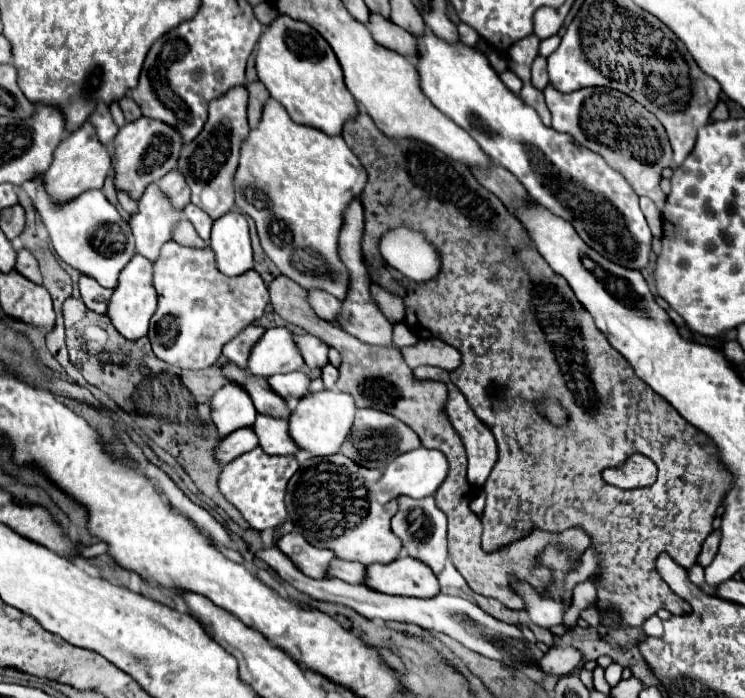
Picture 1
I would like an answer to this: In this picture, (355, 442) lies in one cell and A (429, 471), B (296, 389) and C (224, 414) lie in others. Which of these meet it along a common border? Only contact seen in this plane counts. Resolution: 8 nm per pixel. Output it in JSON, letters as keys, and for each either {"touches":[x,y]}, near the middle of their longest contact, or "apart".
{"A":{"touches":[404,453]},"B":"apart","C":"apart"}

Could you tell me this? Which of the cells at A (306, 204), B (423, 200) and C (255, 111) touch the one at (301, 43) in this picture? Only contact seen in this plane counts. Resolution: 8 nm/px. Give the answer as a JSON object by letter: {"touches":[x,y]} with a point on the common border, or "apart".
{"A":{"touches":[302,123]},"B":{"touches":[350,120]},"C":{"touches":[265,87]}}

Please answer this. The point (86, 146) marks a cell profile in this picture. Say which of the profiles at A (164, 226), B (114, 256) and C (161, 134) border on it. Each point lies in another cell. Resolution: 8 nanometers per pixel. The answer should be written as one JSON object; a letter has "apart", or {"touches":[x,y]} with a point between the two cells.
{"A":"apart","B":{"touches":[67,199]},"C":{"touches":[111,159]}}

